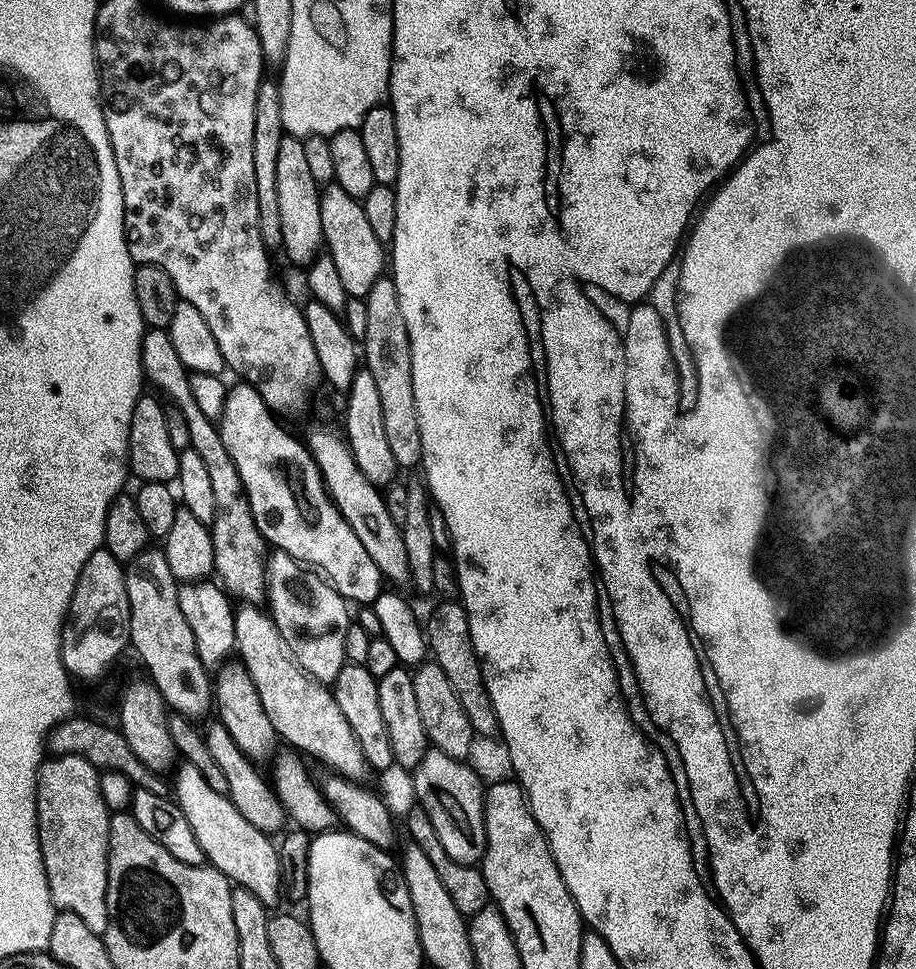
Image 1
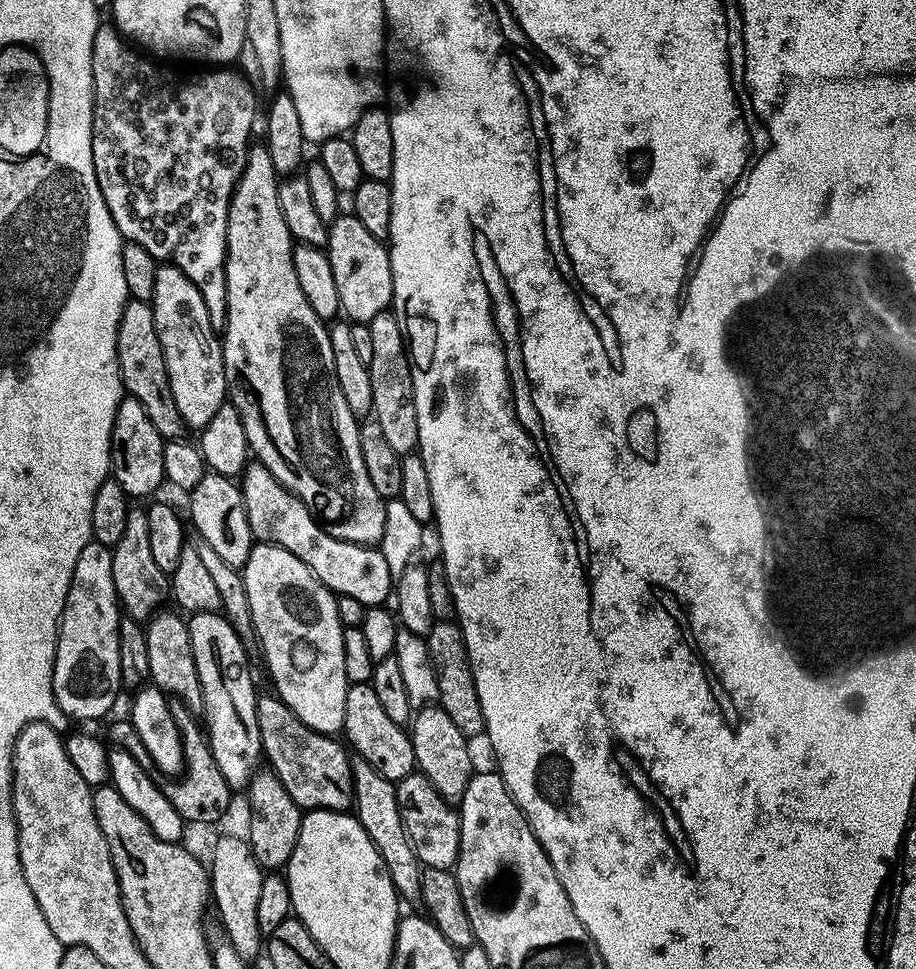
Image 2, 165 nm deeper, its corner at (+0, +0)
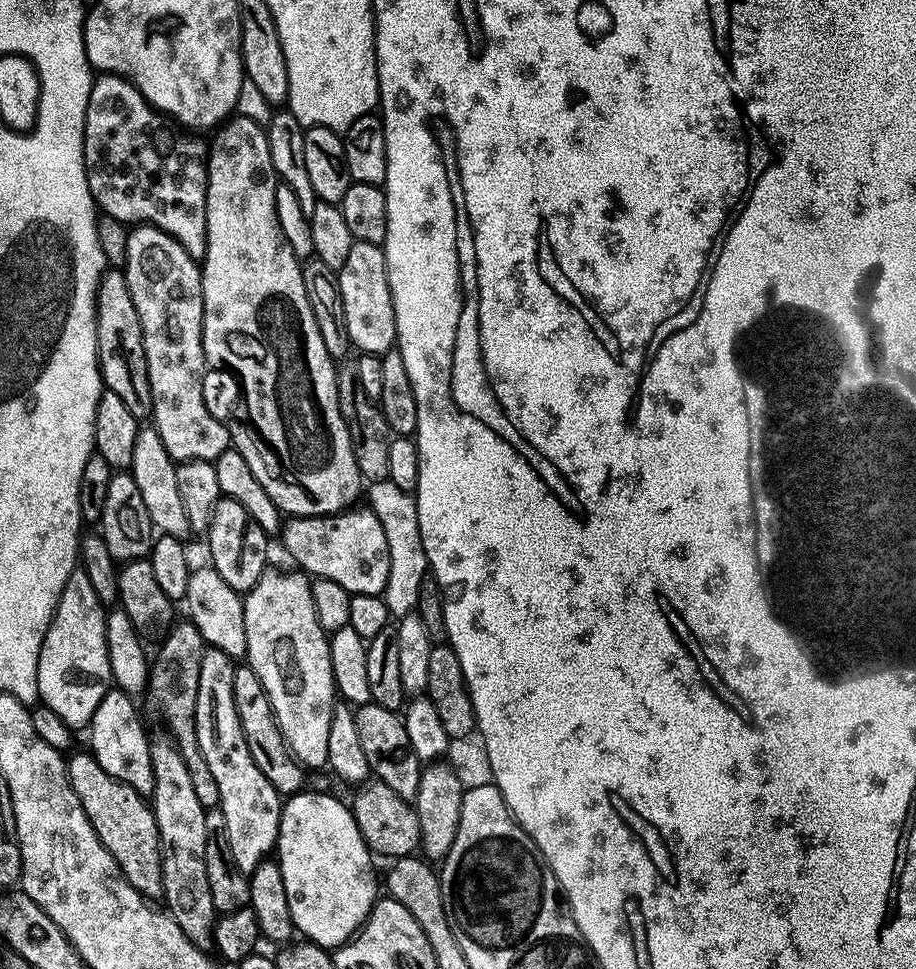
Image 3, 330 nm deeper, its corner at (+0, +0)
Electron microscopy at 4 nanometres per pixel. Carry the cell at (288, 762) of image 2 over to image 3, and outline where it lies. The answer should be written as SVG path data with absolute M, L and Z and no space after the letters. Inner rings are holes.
M247 662L241 663L234 670L234 710L238 710L238 718L242 726L242 734L246 738L246 746L250 746L250 758L258 765L258 770L270 778L270 786L274 786L281 794L295 794L305 787L305 769L292 758L292 752L286 746L282 734L276 725L270 702L264 693L262 682L254 674Z

